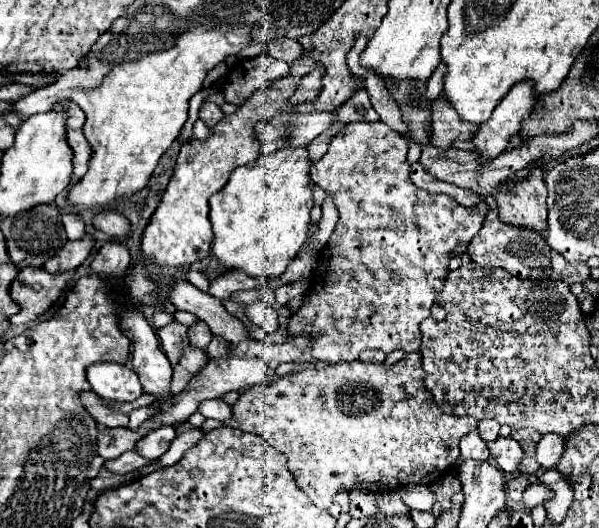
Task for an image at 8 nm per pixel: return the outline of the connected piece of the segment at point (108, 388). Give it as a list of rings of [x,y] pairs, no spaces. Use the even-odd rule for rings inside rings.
[[[102,364],[90,366],[86,372],[92,390],[108,402],[132,402],[142,394],[142,384],[138,374],[128,366]]]

